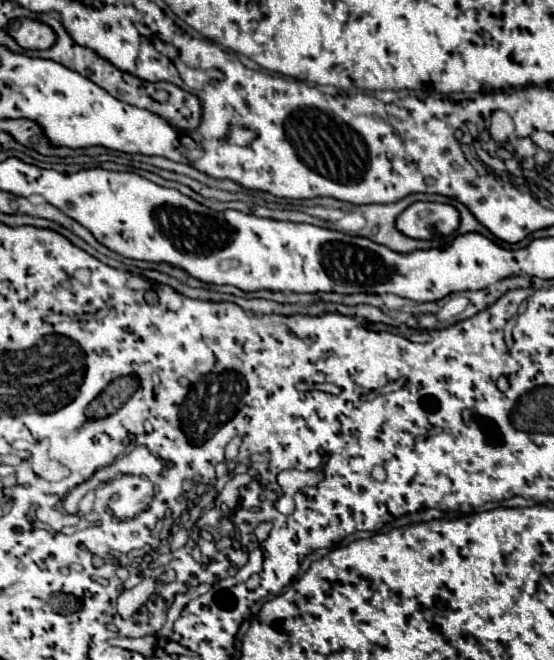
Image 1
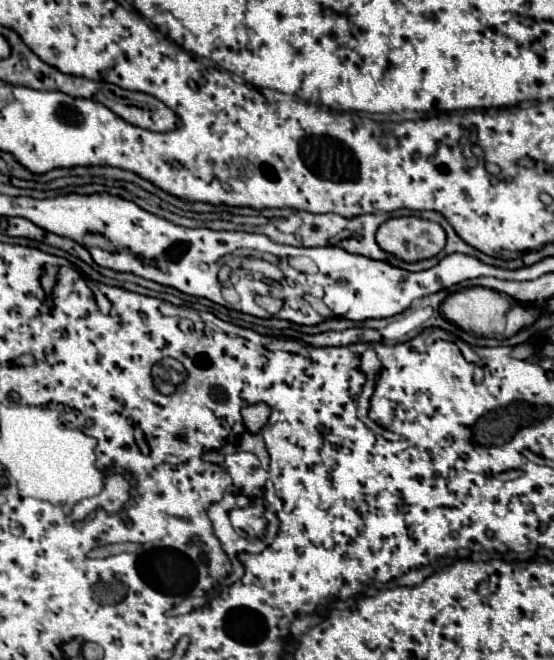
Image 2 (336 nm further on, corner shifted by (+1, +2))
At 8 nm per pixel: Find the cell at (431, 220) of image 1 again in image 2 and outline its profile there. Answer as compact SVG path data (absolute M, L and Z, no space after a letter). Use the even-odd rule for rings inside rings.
M415 216L391 218L379 226L377 244L403 262L419 262L443 250L445 232L439 224Z

